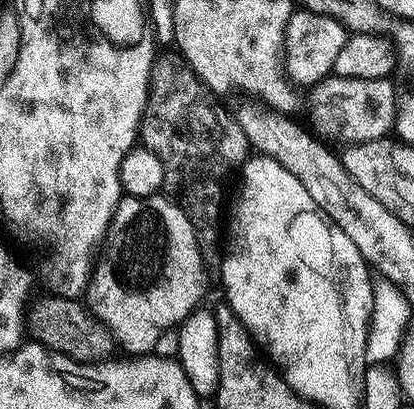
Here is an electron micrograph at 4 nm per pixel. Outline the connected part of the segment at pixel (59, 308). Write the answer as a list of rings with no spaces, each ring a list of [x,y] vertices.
[[[45,293],[42,299],[35,299],[28,304],[23,323],[36,342],[78,361],[103,361],[110,356],[109,350],[115,347],[113,336],[77,299],[65,299],[52,293]]]

